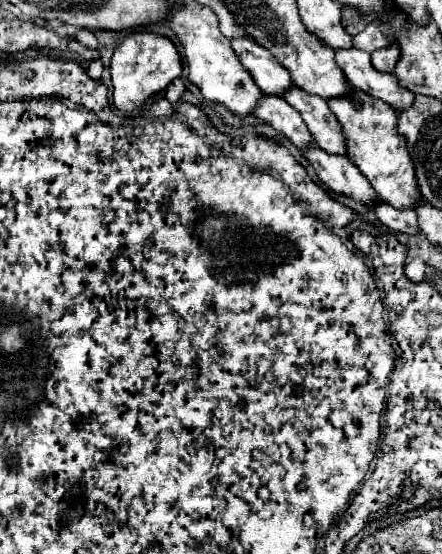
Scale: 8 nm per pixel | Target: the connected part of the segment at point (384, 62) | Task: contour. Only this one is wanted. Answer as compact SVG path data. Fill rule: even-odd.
M387 47L387 49L379 49L371 55L373 67L377 71L383 73L393 73L393 67L397 65L397 55L401 55L401 51L397 51L397 47Z

